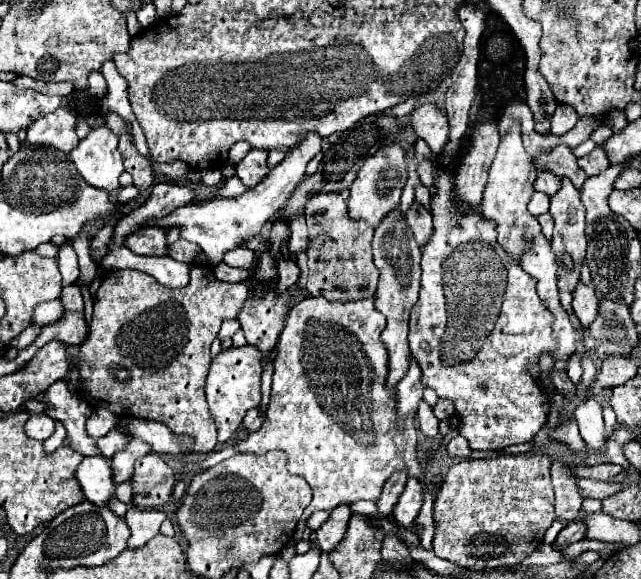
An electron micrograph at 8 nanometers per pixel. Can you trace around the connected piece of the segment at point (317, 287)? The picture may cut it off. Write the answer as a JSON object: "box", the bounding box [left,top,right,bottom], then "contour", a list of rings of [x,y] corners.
{"box":[306,193,378,301],"contour":[[[320,193],[308,199],[306,207],[306,225],[308,225],[308,283],[306,289],[314,297],[326,297],[328,301],[358,301],[368,299],[376,293],[378,271],[372,263],[372,235],[374,229],[368,223],[356,223],[348,215],[346,199],[340,193]]]}

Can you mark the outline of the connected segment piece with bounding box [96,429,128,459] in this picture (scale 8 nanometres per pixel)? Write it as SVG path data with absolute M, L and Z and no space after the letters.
M112 429L108 435L96 439L96 447L100 447L100 453L104 457L112 457L116 451L120 451L124 445L128 443L128 437L124 433L120 433L118 429Z

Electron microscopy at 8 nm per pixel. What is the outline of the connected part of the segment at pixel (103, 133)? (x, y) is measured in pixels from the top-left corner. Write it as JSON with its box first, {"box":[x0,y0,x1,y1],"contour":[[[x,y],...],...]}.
{"box":[70,125,122,191],"contour":[[[106,125],[96,127],[86,139],[70,153],[82,179],[104,191],[114,191],[118,175],[122,175],[122,155],[118,155],[118,135],[114,135]]]}

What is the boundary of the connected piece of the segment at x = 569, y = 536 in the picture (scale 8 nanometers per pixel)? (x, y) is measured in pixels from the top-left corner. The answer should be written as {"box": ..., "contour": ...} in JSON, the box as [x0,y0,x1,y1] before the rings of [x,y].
{"box":[554,519,584,545],"contour":[[[578,519],[576,521],[570,521],[558,535],[558,539],[554,541],[554,545],[570,545],[570,543],[576,543],[584,539],[584,523],[580,523]]]}

